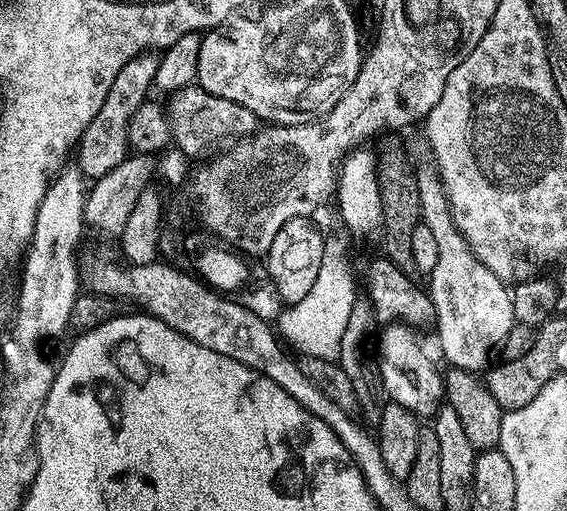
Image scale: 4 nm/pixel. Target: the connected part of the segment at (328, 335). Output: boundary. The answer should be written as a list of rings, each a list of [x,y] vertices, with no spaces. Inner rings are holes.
[[[339,235],[324,238],[321,265],[313,286],[301,301],[286,306],[277,320],[280,338],[293,345],[299,355],[318,357],[321,360],[336,362],[340,355],[341,338],[349,323],[349,316],[357,299],[355,283],[346,259],[347,243]]]

